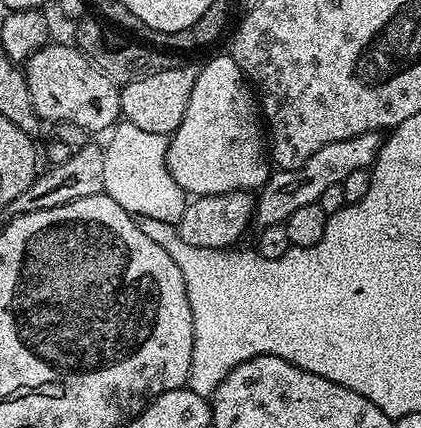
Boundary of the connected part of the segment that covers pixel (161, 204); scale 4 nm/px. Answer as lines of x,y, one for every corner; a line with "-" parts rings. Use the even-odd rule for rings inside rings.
148,144
148,152
132,152
130,156
110,156
112,149
105,145
105,164
103,165
104,191
130,215
150,216
150,220
166,220
173,224
179,224
182,220
182,212
186,212
189,199
184,189
170,176
168,160
162,160
162,156
154,156
154,144

